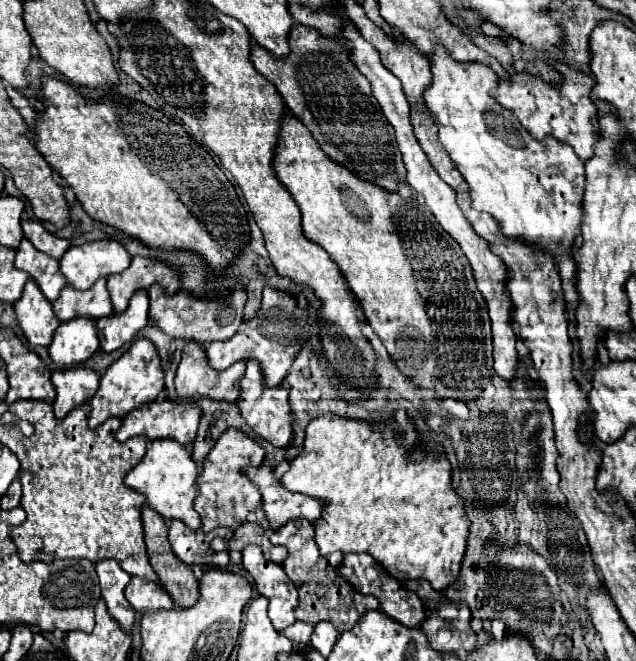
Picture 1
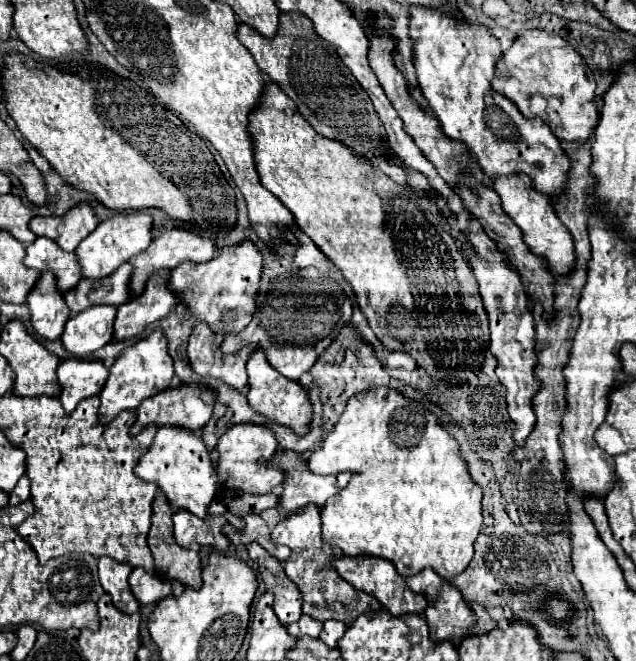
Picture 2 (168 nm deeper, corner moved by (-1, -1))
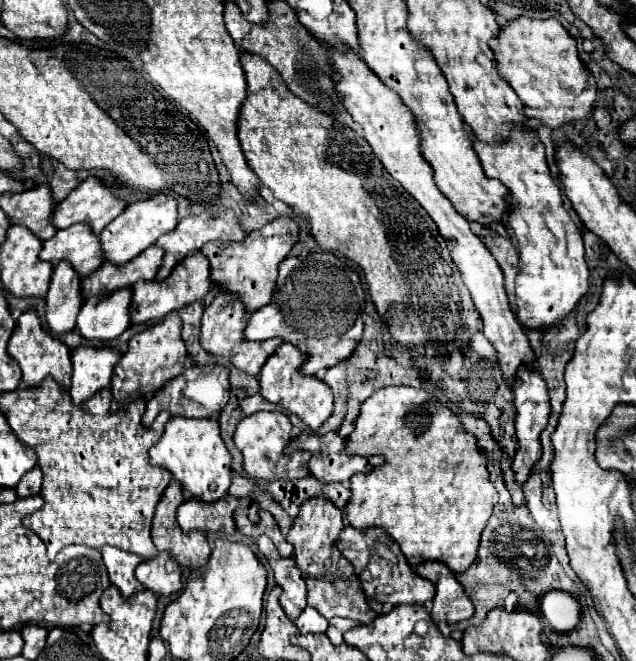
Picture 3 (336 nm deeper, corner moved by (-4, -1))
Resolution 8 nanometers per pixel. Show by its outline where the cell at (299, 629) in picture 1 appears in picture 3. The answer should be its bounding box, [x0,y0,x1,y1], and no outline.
[296,606,328,634]

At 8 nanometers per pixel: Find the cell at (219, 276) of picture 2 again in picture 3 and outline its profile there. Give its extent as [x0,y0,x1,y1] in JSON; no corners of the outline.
[202,218,298,314]

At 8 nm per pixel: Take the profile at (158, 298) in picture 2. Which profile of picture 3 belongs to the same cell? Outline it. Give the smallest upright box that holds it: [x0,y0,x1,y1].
[130,252,212,324]

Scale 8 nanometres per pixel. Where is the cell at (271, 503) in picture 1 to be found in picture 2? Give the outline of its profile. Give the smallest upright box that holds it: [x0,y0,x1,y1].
[273,450,351,516]

